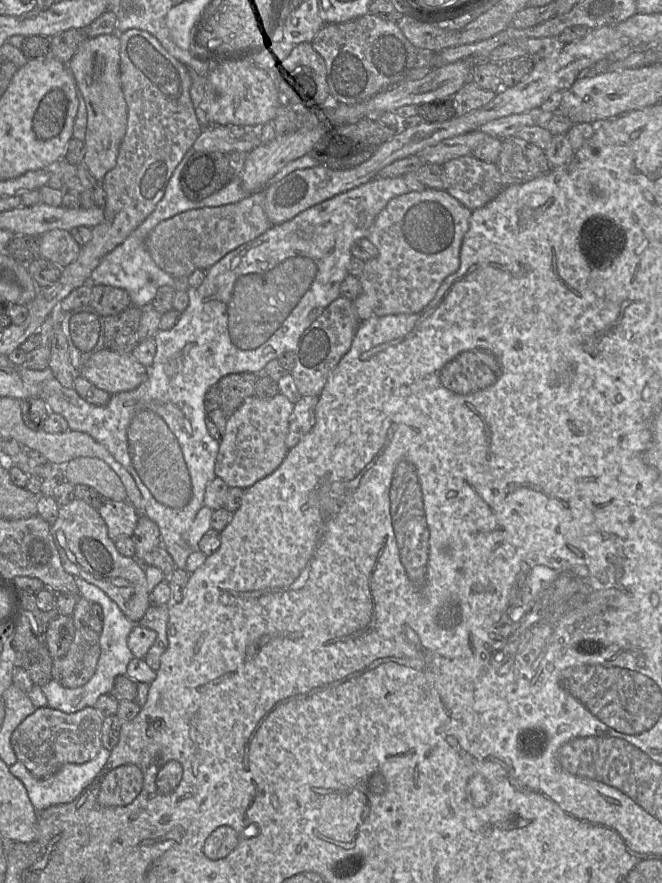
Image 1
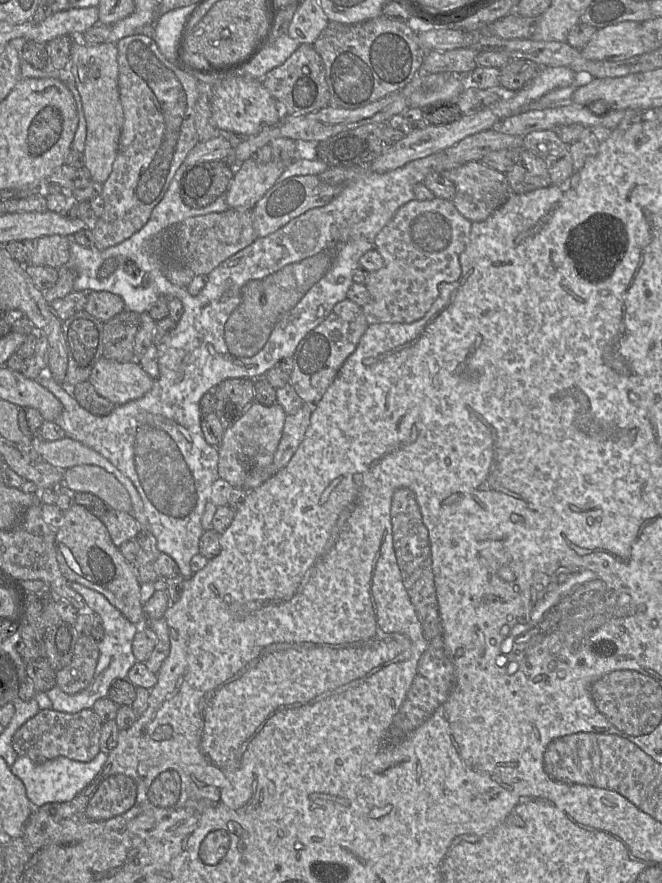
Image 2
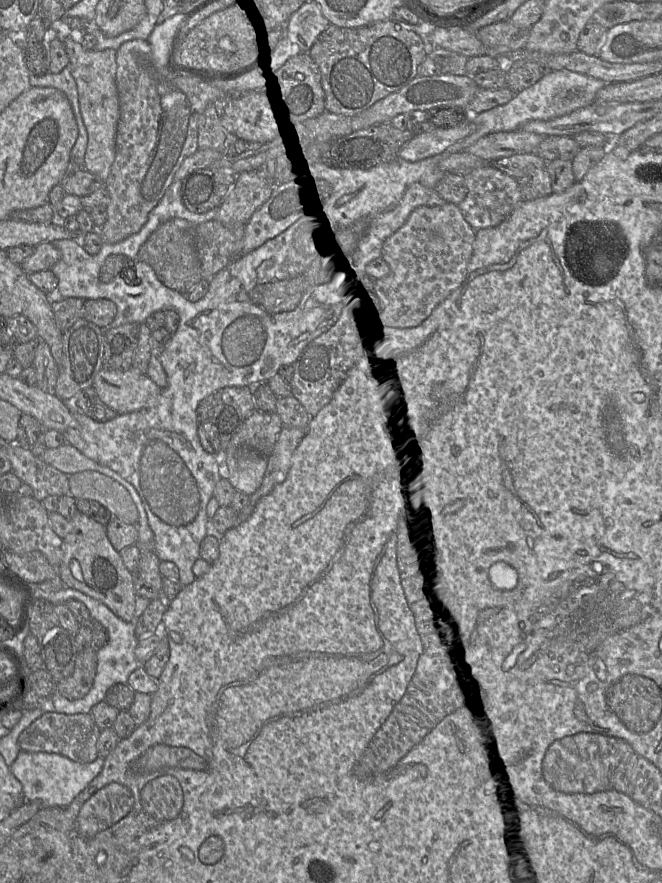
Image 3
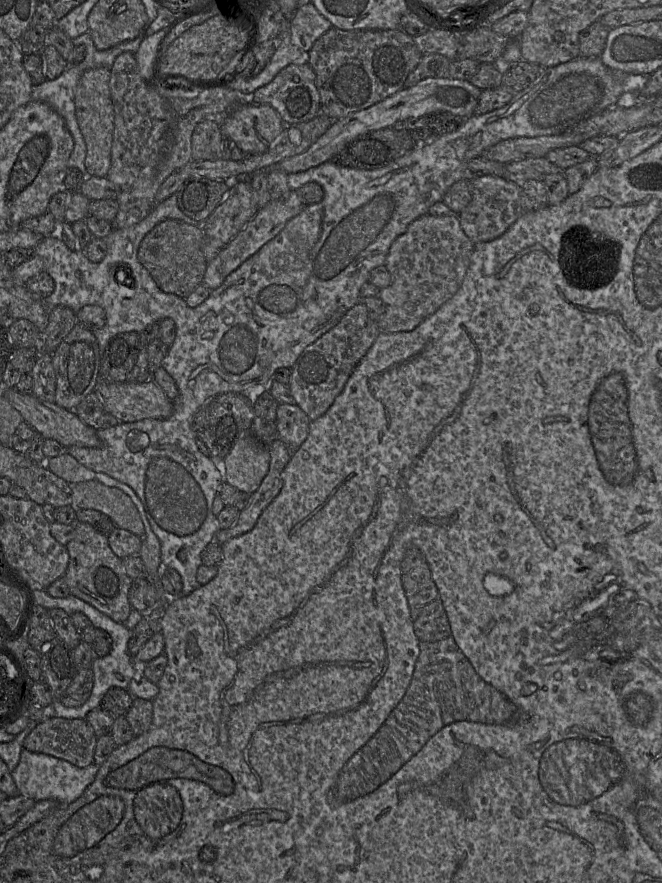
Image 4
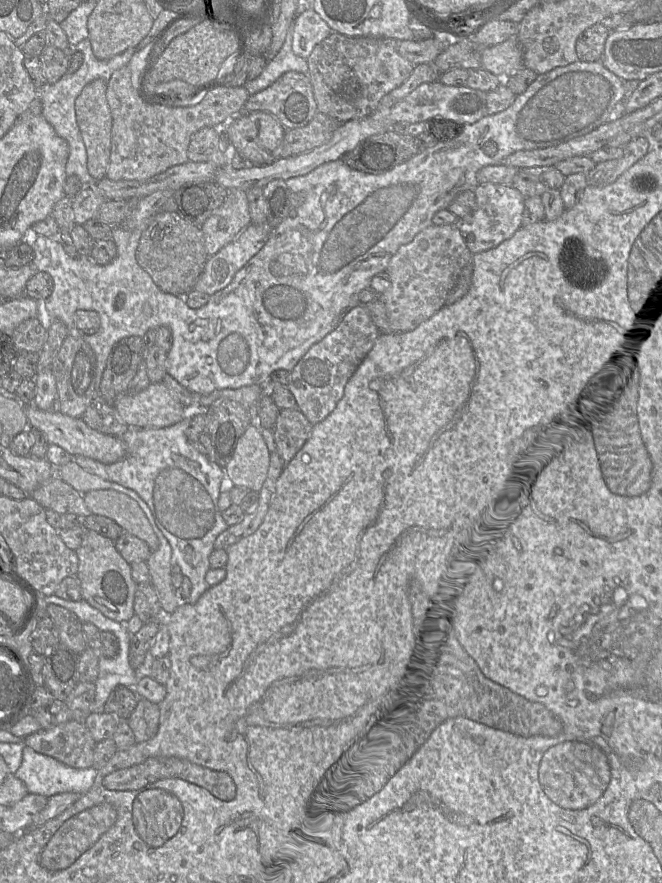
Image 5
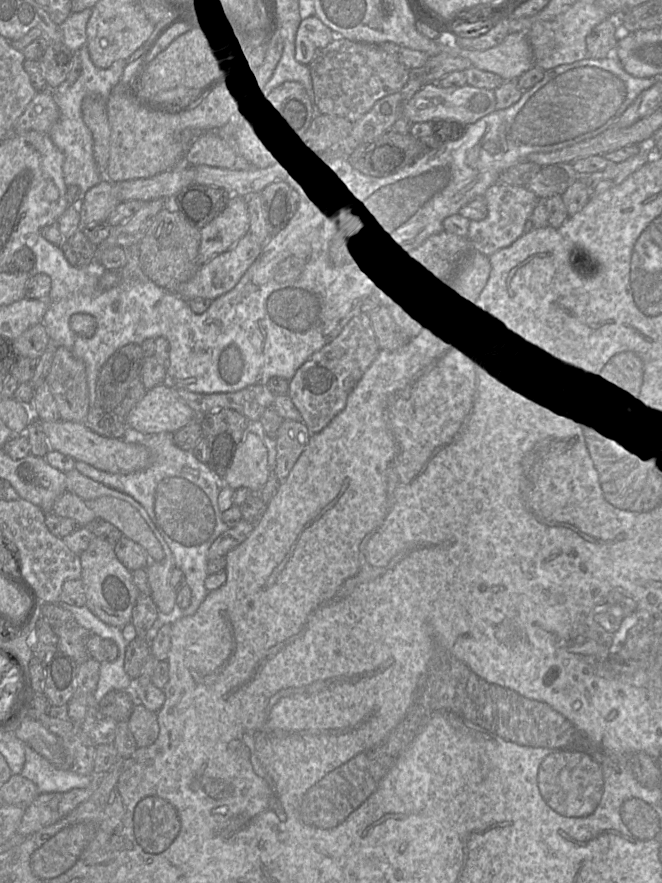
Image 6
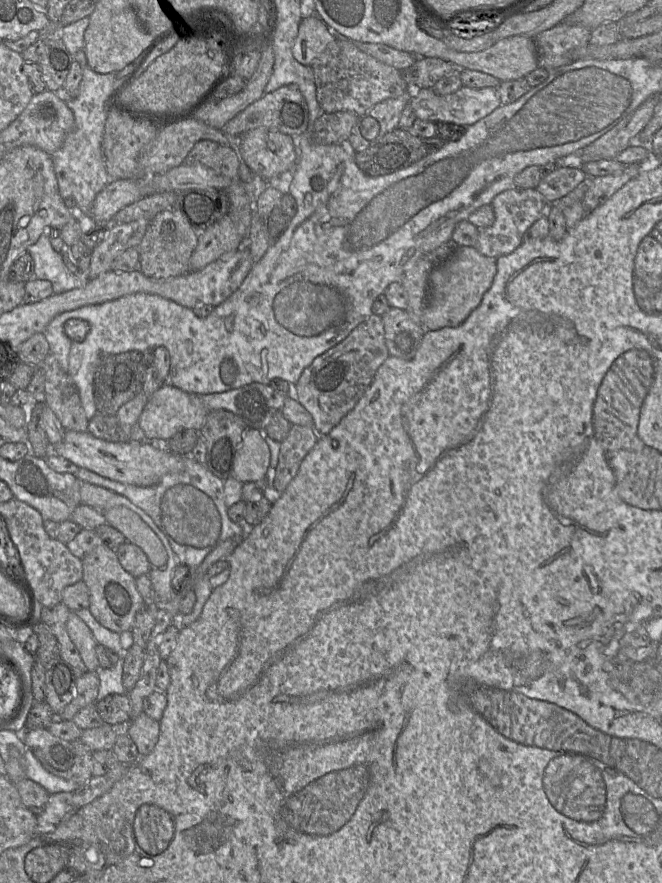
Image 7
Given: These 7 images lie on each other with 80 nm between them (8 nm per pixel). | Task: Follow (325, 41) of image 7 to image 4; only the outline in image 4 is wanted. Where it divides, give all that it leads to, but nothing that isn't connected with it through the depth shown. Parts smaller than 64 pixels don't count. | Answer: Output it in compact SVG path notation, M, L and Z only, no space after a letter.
M313 3L300 6L290 19L289 31L294 46L309 52L315 41L332 27Z

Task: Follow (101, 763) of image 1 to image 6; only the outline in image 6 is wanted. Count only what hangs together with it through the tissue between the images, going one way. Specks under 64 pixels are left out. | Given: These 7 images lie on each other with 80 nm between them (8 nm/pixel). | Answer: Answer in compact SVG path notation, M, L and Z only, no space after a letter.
M28 744L24 748L24 764L20 775L32 781L39 793L64 793L73 788L85 788L94 780L94 775L80 775L60 770L40 756Z

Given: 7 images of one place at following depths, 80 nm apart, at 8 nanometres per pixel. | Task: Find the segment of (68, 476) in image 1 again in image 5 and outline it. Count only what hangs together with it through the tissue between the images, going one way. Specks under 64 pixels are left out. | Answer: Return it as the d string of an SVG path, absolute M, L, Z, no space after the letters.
M112 489L91 490L83 494L83 500L92 514L112 519L123 532L143 540L151 552L159 547L150 523L130 496Z

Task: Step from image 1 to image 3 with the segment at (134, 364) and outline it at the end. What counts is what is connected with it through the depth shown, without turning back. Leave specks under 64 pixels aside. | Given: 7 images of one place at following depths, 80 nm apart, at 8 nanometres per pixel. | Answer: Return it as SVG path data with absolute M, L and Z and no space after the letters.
M102 368L92 387L100 400L117 414L155 406L162 390L147 374L133 368L127 371Z

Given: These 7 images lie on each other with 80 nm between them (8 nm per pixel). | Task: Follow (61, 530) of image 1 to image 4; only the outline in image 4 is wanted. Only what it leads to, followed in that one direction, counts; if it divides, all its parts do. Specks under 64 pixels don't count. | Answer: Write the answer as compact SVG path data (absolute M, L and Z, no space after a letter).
M77 522L73 538L66 547L69 562L64 577L71 595L94 606L115 622L125 622L132 609L128 593L133 580L127 575L122 559L112 551L108 537L90 524Z

